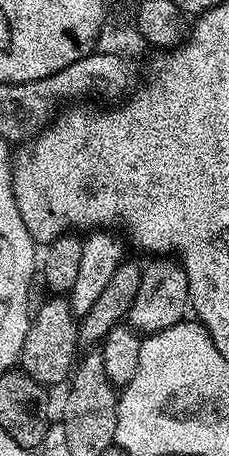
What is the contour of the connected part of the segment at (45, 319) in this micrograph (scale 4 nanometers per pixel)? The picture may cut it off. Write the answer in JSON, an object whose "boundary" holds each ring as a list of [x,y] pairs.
{"boundary":[[[61,295],[49,297],[41,306],[36,306],[32,314],[29,330],[25,336],[25,346],[21,348],[19,365],[23,372],[32,381],[38,381],[40,385],[52,387],[66,380],[75,368],[75,362],[79,357],[77,344],[77,322],[73,309],[68,300]]]}

